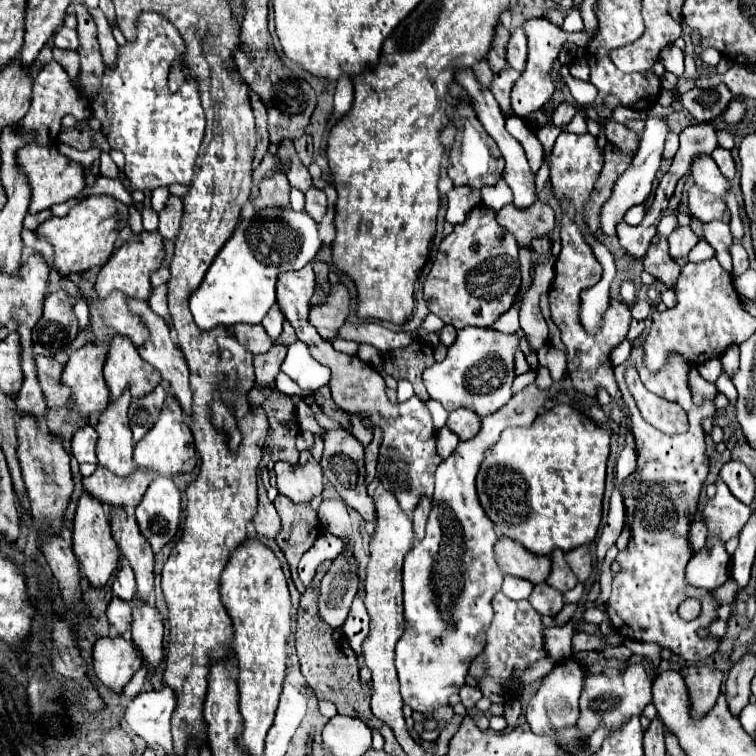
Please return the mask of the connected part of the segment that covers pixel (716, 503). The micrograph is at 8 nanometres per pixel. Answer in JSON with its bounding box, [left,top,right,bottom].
[704,477,750,541]

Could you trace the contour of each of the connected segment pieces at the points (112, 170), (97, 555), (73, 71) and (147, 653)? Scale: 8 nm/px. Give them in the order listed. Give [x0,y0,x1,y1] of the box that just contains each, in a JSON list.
[[100,153,120,179],[74,491,120,587],[54,49,80,79],[132,599,164,671]]

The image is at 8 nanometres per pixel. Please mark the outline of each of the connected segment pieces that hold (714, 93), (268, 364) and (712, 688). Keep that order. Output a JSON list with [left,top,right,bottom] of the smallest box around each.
[[678,83,732,123],[254,345,286,385],[682,665,724,715]]

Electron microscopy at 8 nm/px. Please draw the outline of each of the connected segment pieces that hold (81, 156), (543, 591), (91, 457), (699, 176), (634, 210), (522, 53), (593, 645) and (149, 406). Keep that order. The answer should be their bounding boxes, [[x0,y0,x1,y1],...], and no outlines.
[[58,143,101,167],[528,583,564,617],[72,425,96,463],[690,155,730,197],[624,205,644,225],[506,29,528,71],[572,633,606,653],[128,385,166,441]]

